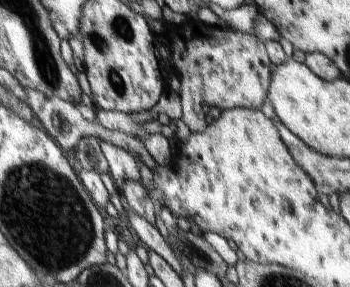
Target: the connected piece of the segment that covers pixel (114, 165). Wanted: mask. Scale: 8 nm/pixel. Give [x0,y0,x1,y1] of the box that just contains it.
[99,141,139,193]

